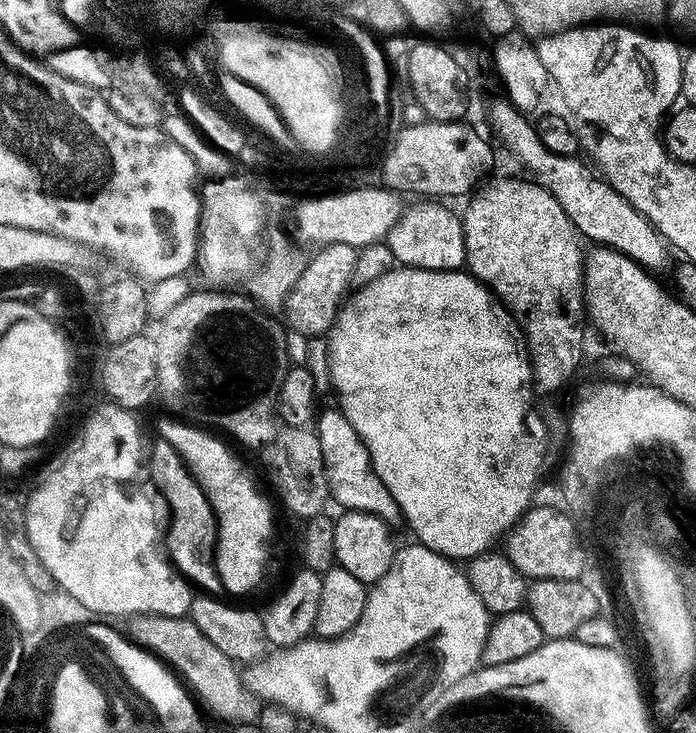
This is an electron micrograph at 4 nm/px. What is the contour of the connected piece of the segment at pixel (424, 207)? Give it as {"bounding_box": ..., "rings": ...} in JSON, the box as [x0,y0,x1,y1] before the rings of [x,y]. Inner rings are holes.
{"bounding_box":[384,200,465,271],"rings":[[[420,200],[410,208],[405,207],[398,222],[391,227],[384,243],[390,246],[393,259],[403,267],[441,271],[459,271],[464,265],[465,238],[463,221],[444,205],[436,200]]]}

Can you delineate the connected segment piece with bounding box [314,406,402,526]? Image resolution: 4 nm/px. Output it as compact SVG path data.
M332 406L323 412L324 409L315 417L314 431L318 442L321 443L329 497L333 501L336 499L341 504L341 509L374 514L389 526L396 526L396 523L399 525L402 520L400 507L394 502L390 490L386 490L382 478L378 478L366 446L358 438L358 430L350 426L350 422L339 407Z

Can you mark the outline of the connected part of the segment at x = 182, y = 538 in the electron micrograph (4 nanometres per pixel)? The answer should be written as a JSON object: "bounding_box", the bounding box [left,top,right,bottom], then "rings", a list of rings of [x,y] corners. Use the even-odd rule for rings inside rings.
{"bounding_box":[152,439,221,594],"rings":[[[157,439],[152,446],[152,473],[161,492],[172,507],[172,522],[166,529],[166,552],[177,572],[197,589],[208,594],[221,591],[220,575],[216,572],[214,553],[216,550],[216,515],[212,512],[204,491],[192,479],[191,472],[184,466],[184,461],[170,446],[170,442]]]}

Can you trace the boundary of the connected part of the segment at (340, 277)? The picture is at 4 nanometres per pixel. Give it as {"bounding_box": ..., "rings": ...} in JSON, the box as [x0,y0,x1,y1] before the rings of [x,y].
{"bounding_box":[283,244,357,338],"rings":[[[326,244],[317,252],[320,253],[312,261],[305,263],[301,276],[289,291],[283,315],[289,329],[309,338],[323,337],[335,322],[336,313],[349,291],[350,270],[354,268],[357,249],[348,244]]]}

